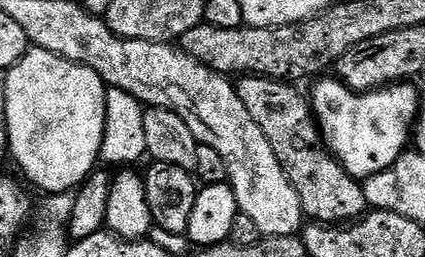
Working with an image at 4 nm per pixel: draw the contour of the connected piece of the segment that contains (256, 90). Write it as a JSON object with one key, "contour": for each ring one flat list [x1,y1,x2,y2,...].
{"contour":[[244,76,237,81,236,87,240,94,240,102,248,106,248,114,252,114,256,126,264,130,264,138,272,142,272,150,276,153,276,158,280,166,284,166,284,174,288,174,288,182,300,194,300,206,303,217,307,221,317,222,323,226,346,226,351,222,357,222,366,215,368,205,364,198,362,189,363,181,356,179,338,161,322,138,322,132,318,128,314,119,314,110,309,99,306,100,297,92,295,85,281,80,269,80,267,76]]}

